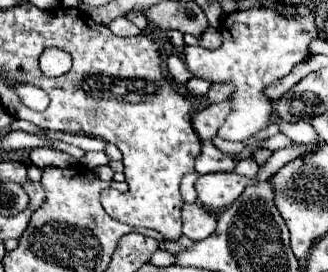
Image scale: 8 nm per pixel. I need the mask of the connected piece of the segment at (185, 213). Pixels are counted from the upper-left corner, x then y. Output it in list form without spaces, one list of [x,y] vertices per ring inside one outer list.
[[[183,204],[181,222],[183,234],[191,240],[207,238],[217,226],[217,218],[213,214],[207,214],[207,210],[203,210],[199,204]]]

